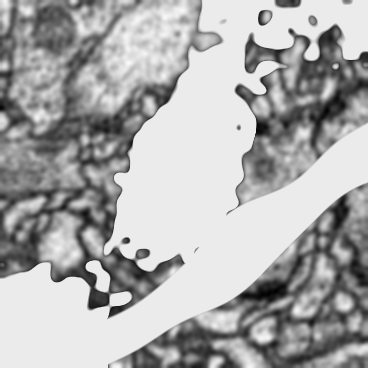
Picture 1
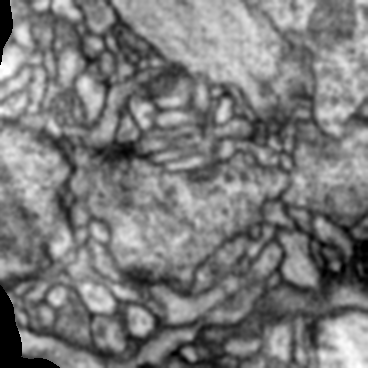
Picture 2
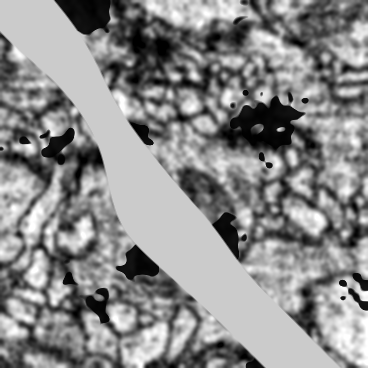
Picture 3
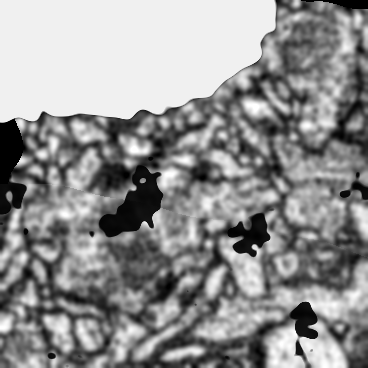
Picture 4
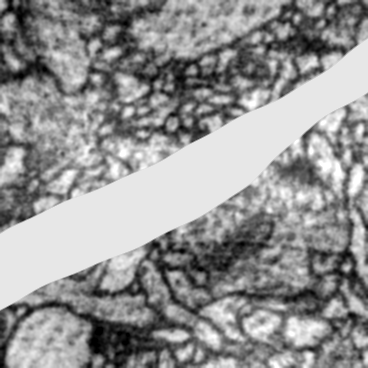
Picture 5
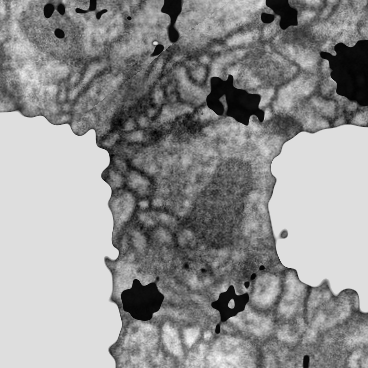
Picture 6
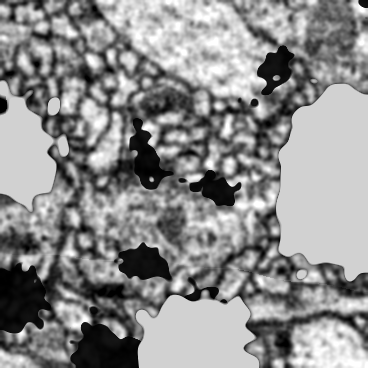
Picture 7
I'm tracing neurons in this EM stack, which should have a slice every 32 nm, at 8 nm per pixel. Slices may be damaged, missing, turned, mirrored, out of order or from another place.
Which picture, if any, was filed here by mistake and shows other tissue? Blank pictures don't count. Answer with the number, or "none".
none

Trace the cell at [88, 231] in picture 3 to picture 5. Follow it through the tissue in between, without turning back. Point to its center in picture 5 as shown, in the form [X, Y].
[322, 263]

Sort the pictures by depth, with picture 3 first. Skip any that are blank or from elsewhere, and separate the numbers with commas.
3, 6, 4, 5, 7, 2, 1

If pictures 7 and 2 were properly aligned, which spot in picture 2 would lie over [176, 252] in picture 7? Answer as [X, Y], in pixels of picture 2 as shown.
[167, 235]

